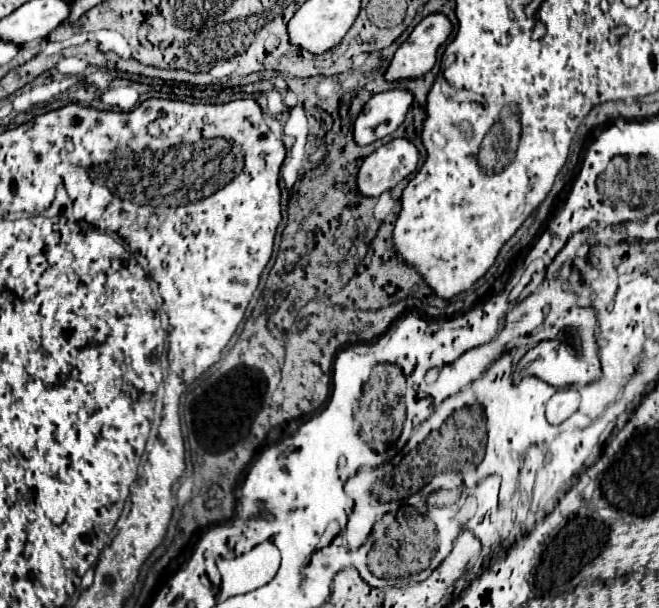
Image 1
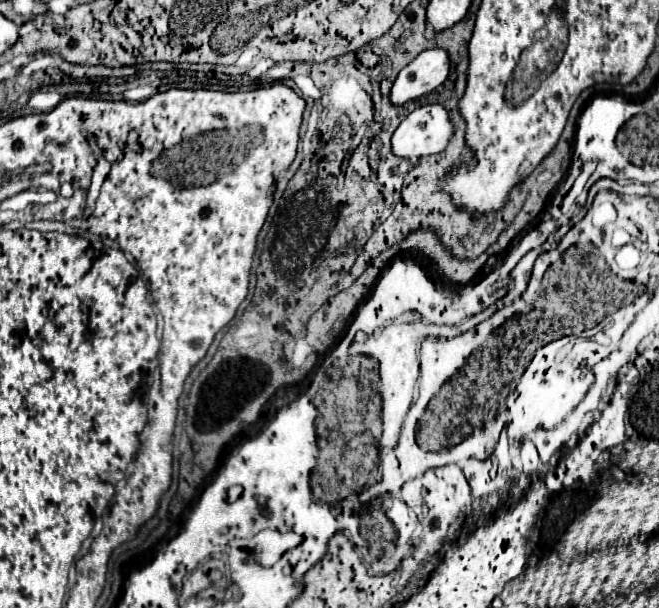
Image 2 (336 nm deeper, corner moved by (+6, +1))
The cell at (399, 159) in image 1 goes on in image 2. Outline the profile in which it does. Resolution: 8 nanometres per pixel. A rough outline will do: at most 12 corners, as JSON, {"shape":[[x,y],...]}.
{"shape":[[441,103],[411,111],[395,129],[393,153],[441,153],[455,133]]}

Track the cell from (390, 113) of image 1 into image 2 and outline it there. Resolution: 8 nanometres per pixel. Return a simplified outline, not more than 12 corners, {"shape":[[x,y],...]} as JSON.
{"shape":[[425,49],[397,77],[391,101],[403,105],[449,77],[445,49]]}

